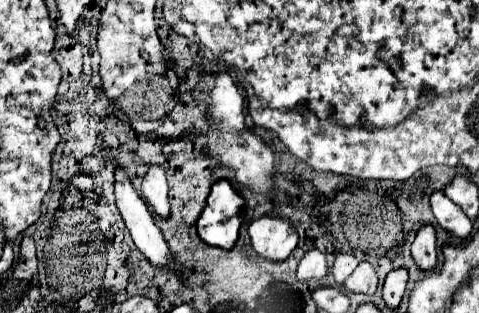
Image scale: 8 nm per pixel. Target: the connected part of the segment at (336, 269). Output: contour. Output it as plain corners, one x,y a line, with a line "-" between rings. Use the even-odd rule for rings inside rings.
337,254
335,264
333,264
333,268
331,268
335,282
341,286
341,284
345,282
345,278
355,272
357,264
359,264
359,260
357,260
353,254

